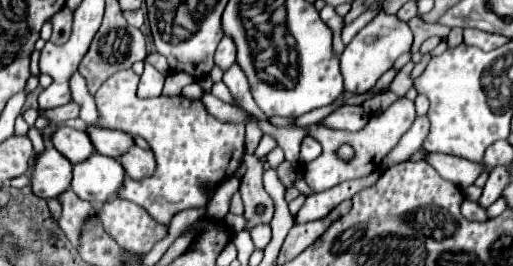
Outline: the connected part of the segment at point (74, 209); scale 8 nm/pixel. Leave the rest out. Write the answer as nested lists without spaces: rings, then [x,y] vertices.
[[[71,189],[63,191],[57,201],[61,203],[63,207],[63,213],[61,213],[61,219],[59,219],[59,227],[63,229],[65,237],[77,245],[77,235],[81,231],[81,225],[89,219],[89,213],[91,213],[91,205],[87,201],[81,201]]]

